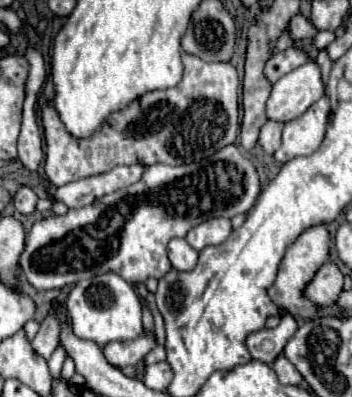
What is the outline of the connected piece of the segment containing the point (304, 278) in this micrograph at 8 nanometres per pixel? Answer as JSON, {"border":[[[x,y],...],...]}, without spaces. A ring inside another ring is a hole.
{"border":[[[314,225],[310,229],[306,229],[302,235],[298,235],[298,239],[286,249],[284,253],[284,259],[278,267],[278,277],[274,281],[274,285],[268,289],[268,295],[270,299],[278,305],[278,307],[284,307],[286,311],[290,311],[294,317],[302,317],[302,319],[310,319],[318,307],[314,307],[310,301],[306,301],[302,297],[302,289],[306,287],[306,283],[314,277],[314,273],[318,271],[318,267],[322,263],[328,261],[328,255],[330,255],[330,249],[328,249],[328,231],[324,225]]]}

